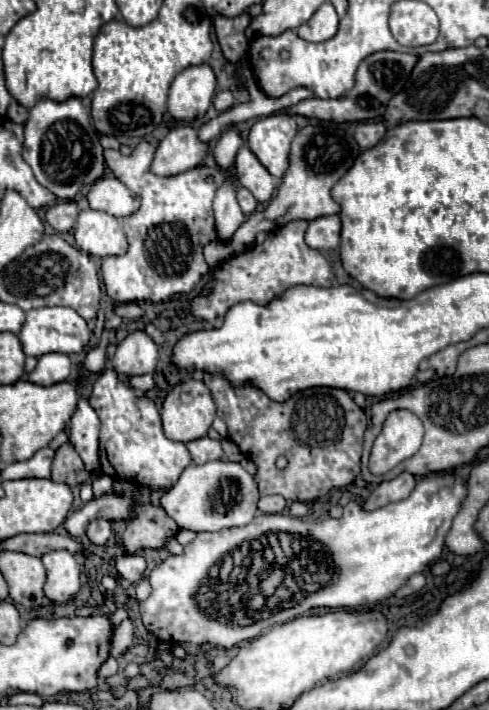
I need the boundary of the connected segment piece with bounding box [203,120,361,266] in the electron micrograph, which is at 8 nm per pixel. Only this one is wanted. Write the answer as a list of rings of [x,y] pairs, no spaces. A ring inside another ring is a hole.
[[[311,120],[305,128],[297,130],[293,136],[293,146],[289,150],[289,168],[281,178],[277,196],[269,202],[269,206],[263,212],[255,212],[249,216],[247,222],[239,226],[231,242],[223,244],[219,240],[211,242],[203,248],[205,260],[209,266],[215,266],[217,262],[225,262],[227,258],[241,254],[251,248],[251,244],[241,242],[253,242],[259,232],[271,232],[275,228],[285,226],[291,220],[315,220],[319,216],[339,214],[339,204],[331,198],[333,184],[353,166],[353,160],[359,156],[359,146],[353,138],[355,124],[337,124],[337,122],[325,122],[325,120]]]

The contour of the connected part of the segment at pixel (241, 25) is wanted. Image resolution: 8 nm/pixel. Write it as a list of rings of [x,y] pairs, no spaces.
[[[241,14],[237,18],[223,18],[223,16],[215,18],[215,32],[221,44],[223,56],[233,64],[237,64],[247,50],[249,40],[245,36],[245,30],[249,22],[251,22],[249,14]]]

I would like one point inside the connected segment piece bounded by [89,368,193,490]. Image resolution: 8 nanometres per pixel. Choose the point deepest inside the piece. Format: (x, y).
(133, 447)

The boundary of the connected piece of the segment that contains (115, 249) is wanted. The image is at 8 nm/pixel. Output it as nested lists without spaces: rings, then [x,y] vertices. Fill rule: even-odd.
[[[81,210],[75,224],[75,240],[77,246],[91,256],[121,256],[127,252],[127,238],[121,232],[119,220],[107,212],[99,210]]]

